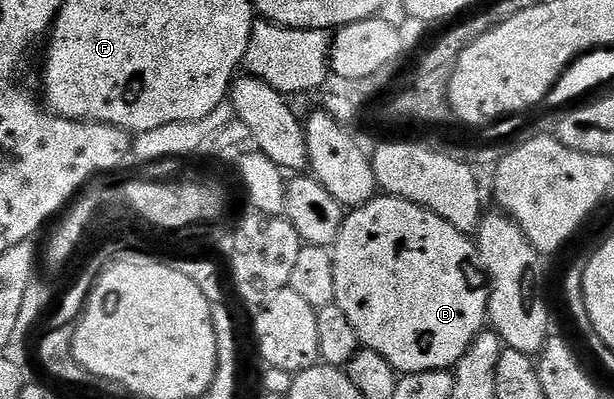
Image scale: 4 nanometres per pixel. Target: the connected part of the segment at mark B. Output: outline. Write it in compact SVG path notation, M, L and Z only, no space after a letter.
M376 195L369 203L354 206L344 216L339 237L331 249L331 258L333 259L333 284L337 286L335 304L341 307L341 311L345 311L345 319L349 319L353 331L357 331L360 346L377 351L377 355L385 358L400 374L451 369L458 365L467 348L475 342L480 333L484 332L485 326L488 324L489 282L487 274L483 271L483 264L479 261L478 244L468 234L457 231L457 227L453 227L453 223L445 223L445 219L441 219L441 215L433 215L433 211L429 211L417 203L409 203L400 197Z

